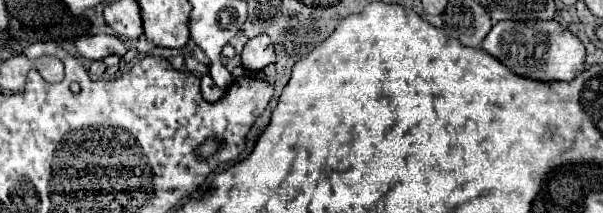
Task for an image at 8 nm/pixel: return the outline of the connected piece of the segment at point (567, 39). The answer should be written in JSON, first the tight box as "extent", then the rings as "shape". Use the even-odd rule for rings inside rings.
{"extent":[482,20,584,80],"shape":[[[502,20],[494,24],[488,36],[482,40],[482,48],[506,64],[512,72],[536,80],[572,80],[584,70],[584,44],[570,30],[562,28],[558,22],[534,20],[534,22],[514,22]]]}

